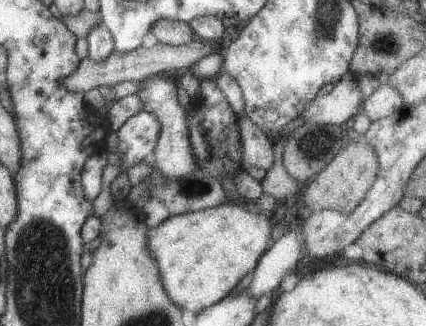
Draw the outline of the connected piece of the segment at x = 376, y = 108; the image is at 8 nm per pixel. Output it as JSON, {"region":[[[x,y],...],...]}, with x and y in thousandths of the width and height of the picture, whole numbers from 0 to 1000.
{"region":[[[894,242],[885,276],[852,310],[850,337],[876,374],[939,340],[946,328],[944,316],[941,288],[923,264],[913,264],[906,242]]]}

